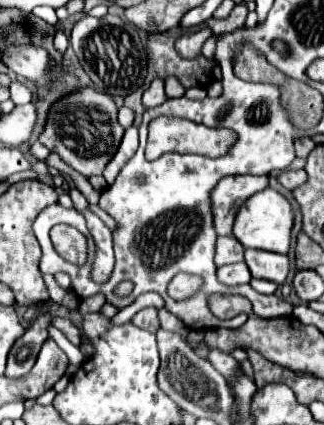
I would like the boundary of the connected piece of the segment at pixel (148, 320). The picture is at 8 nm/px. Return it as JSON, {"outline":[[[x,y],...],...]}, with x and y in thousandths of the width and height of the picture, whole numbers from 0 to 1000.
{"outline":[[[441,725],[429,729],[404,758],[417,767],[435,767],[441,776],[460,776],[460,781],[485,781],[491,776],[491,748],[485,748],[485,725]]]}

